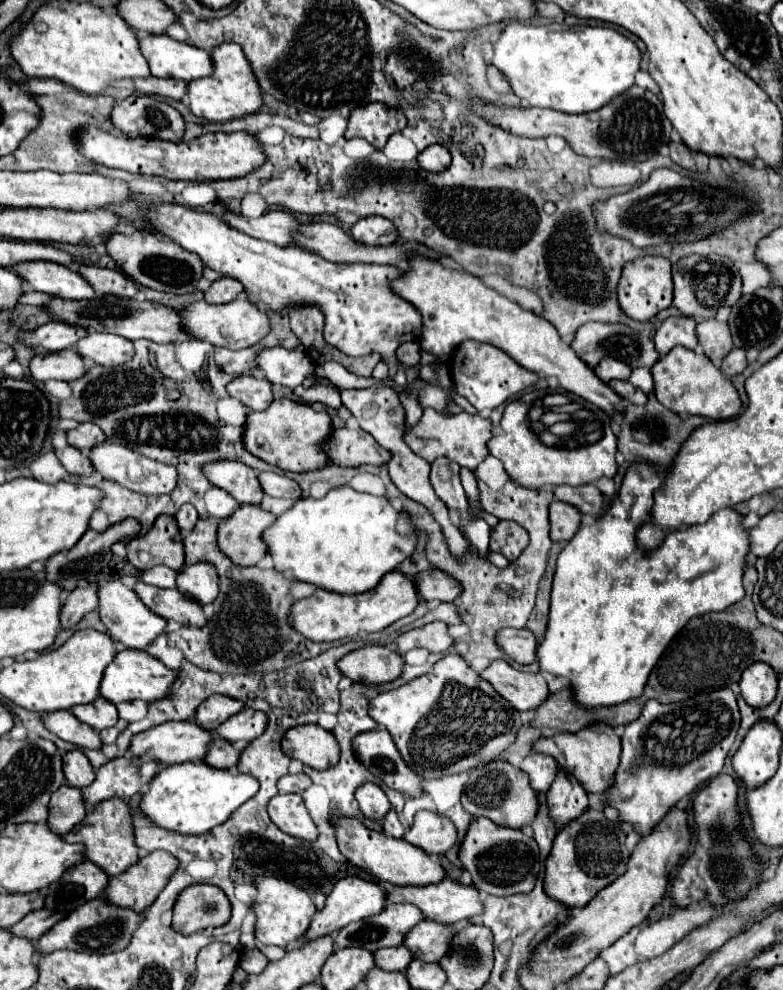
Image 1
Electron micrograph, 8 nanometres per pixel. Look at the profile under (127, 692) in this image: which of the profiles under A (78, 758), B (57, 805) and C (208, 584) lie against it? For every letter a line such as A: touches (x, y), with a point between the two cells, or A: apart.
A: apart
B: apart
C: apart

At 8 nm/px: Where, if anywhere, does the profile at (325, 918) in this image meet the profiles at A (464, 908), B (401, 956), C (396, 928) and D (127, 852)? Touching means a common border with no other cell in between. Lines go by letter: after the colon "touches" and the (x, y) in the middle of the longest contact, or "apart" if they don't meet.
A: touches (385, 895)
B: apart
C: touches (361, 919)
D: apart

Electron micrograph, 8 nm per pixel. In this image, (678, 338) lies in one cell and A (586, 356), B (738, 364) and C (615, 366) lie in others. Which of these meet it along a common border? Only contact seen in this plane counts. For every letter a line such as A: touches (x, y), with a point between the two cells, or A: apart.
A: touches (655, 346)
B: apart
C: apart

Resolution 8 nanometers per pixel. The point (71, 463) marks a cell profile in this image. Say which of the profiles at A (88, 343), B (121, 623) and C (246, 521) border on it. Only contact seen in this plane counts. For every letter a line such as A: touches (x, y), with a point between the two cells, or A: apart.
A: apart
B: apart
C: apart

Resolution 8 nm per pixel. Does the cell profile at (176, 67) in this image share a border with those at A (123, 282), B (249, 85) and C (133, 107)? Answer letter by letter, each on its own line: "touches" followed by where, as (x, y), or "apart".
A: apart
B: touches (206, 75)
C: apart

